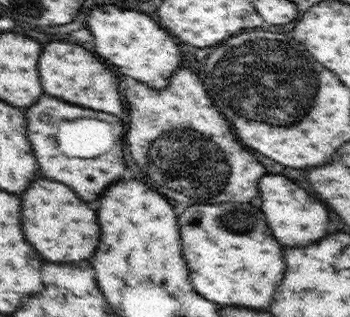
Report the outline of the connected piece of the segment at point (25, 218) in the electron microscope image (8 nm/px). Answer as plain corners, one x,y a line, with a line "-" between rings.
38,177
22,197
22,229
26,241
46,261
82,261
90,259
100,239
96,211
88,207
70,187

